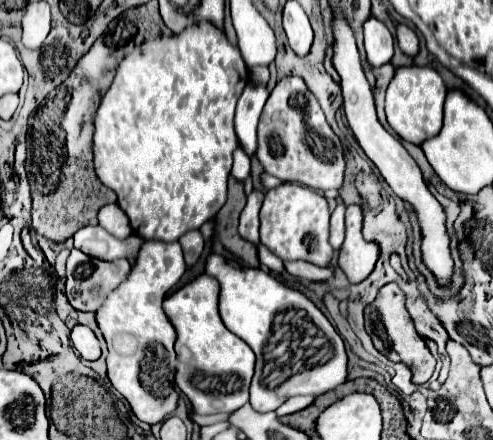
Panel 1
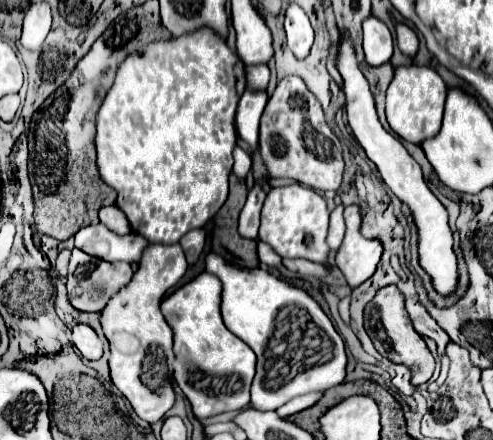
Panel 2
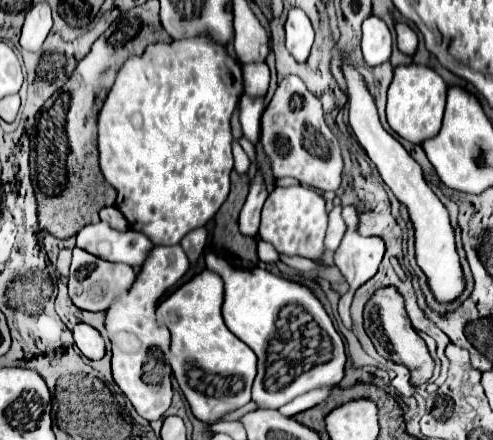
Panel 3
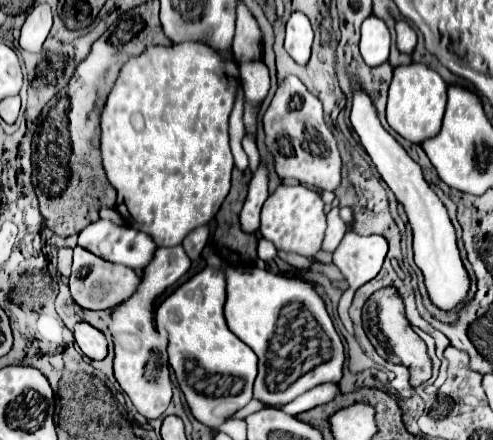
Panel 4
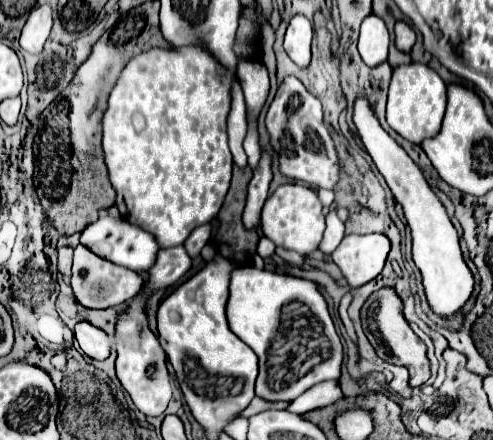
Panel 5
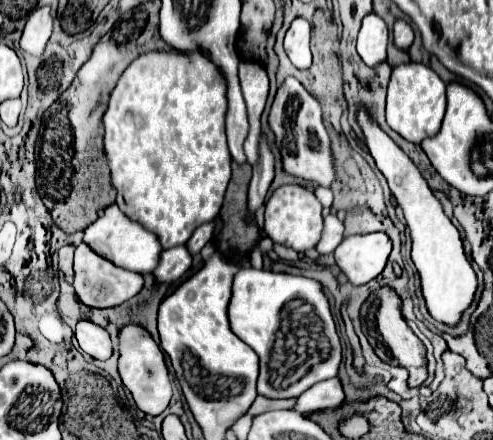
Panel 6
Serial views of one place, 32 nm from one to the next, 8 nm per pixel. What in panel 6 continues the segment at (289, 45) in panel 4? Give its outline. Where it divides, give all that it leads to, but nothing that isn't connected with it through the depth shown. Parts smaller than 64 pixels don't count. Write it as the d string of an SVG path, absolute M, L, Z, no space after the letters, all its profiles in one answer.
M294 18L290 24L286 38L284 38L284 50L292 64L300 70L306 70L312 64L310 54L310 22L304 18Z

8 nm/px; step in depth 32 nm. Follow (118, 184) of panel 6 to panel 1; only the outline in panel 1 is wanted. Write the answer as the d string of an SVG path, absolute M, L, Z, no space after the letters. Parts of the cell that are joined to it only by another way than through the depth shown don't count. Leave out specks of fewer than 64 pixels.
M206 20L186 26L184 32L180 32L180 34L158 36L158 38L152 38L152 40L140 44L118 64L114 82L108 88L108 92L102 96L102 102L98 106L96 120L94 120L94 146L92 146L92 150L94 150L94 172L104 186L108 186L110 190L116 192L118 206L126 212L126 216L130 218L132 230L138 236L150 238L150 240L174 242L184 232L196 230L204 222L212 220L218 214L218 210L224 206L224 202L226 202L226 182L228 182L230 168L232 168L232 152L238 148L238 140L236 140L236 134L234 134L234 128L232 128L232 116L234 116L236 100L240 98L240 92L246 86L246 76L248 76L248 68L246 68L246 64L240 56L238 46L230 44L228 38L224 36L224 32L220 28L216 28L214 24L206 22Z

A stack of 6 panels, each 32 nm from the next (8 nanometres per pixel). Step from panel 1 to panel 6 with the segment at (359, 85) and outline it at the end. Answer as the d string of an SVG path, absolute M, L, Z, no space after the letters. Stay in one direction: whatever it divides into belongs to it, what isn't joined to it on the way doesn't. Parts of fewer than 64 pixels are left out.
M360 104L356 112L356 122L360 124L360 130L364 134L366 148L370 156L374 158L378 170L388 180L388 186L398 202L398 206L404 210L404 218L410 228L412 236L412 260L416 264L416 270L422 280L422 292L426 298L426 306L430 314L444 322L444 324L458 324L462 312L470 306L476 292L476 274L466 260L462 238L456 226L450 222L450 218L444 214L442 204L422 178L416 164L404 154L404 150L376 124L376 120L368 114L368 110Z

